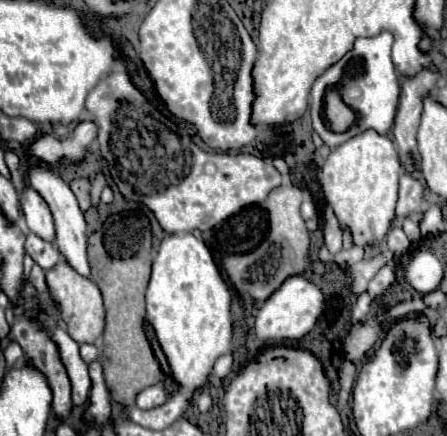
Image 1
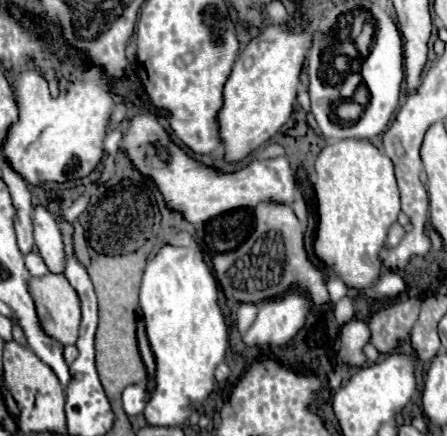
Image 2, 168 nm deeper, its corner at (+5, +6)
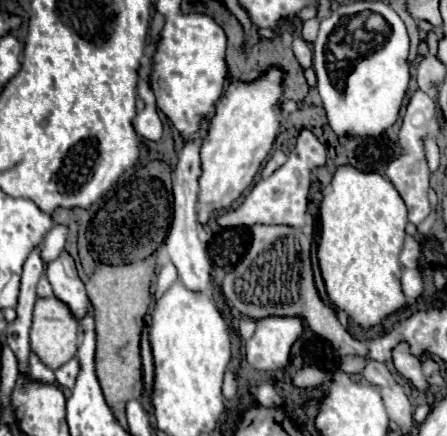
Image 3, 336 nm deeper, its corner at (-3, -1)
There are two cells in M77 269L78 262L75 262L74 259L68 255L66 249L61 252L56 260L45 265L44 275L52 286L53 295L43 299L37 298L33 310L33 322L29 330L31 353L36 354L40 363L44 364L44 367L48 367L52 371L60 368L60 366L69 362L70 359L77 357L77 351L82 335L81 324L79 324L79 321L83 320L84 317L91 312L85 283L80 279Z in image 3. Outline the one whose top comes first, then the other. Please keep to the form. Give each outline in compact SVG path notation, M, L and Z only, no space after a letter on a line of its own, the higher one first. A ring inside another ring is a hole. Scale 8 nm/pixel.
M64 249L56 260L45 265L45 277L52 286L53 295L68 306L68 311L83 320L91 312L85 283L79 277L78 262Z
M54 295L48 298L37 298L33 310L33 322L29 330L31 353L36 354L44 367L55 371L70 359L77 357L81 342L81 324L68 311L68 306L60 302Z

